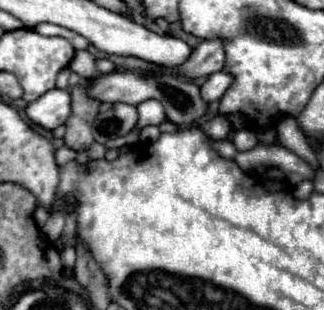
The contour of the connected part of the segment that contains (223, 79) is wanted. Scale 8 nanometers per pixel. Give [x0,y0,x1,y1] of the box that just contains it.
[200,71,232,103]

